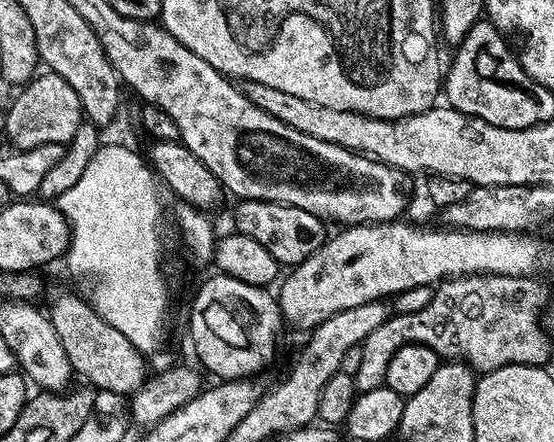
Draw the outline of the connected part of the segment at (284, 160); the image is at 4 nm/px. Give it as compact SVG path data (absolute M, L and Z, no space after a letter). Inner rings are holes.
M178 42L175 45L175 78L163 78L159 86L139 86L138 97L144 103L160 106L173 120L179 129L179 137L184 146L213 172L224 187L227 186L236 195L236 199L256 198L266 202L280 202L290 204L297 208L305 208L305 212L313 212L318 218L335 222L343 222L348 227L360 224L378 224L381 222L394 222L407 206L407 194L403 191L404 171L386 166L366 154L354 150L347 150L325 139L317 139L308 134L302 134L291 126L285 125L281 120L261 112L245 97L230 77L224 75L222 70L215 70L201 56L189 52ZM295 154L308 154L319 165L319 174L312 178L291 178L295 174Z

